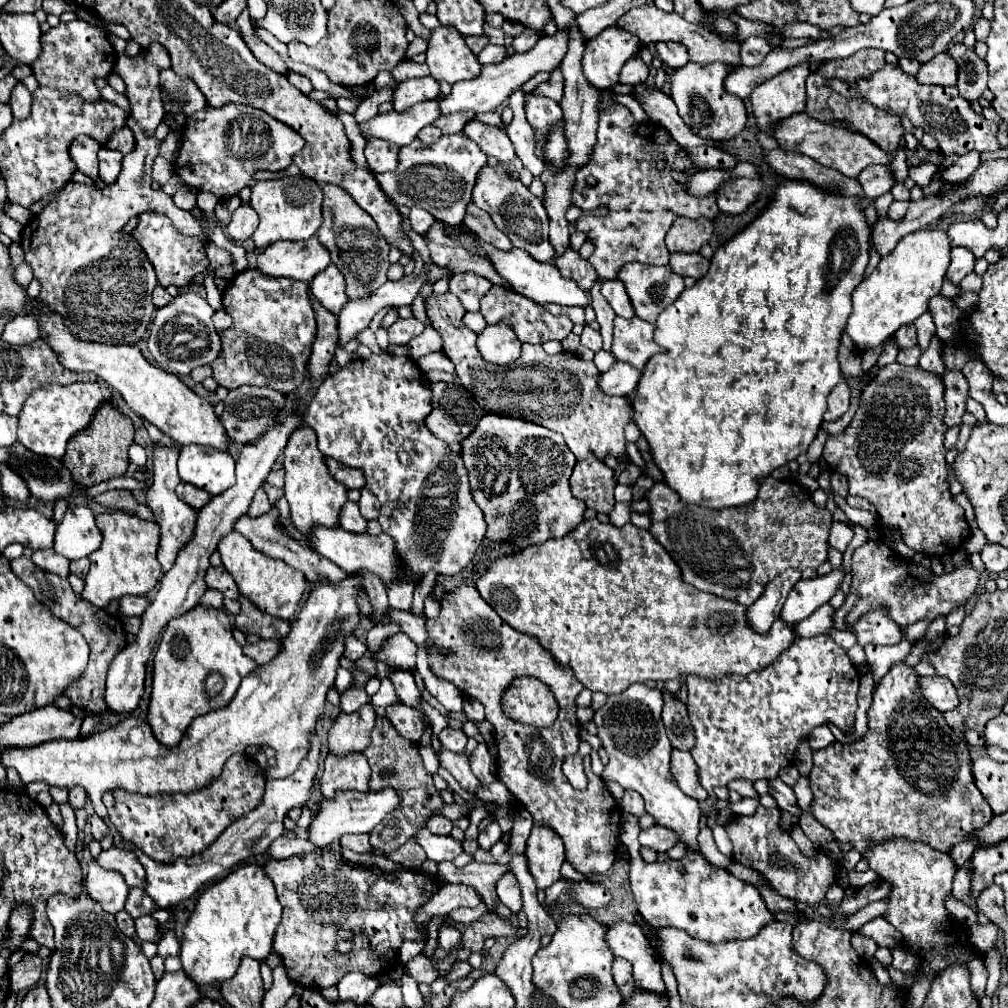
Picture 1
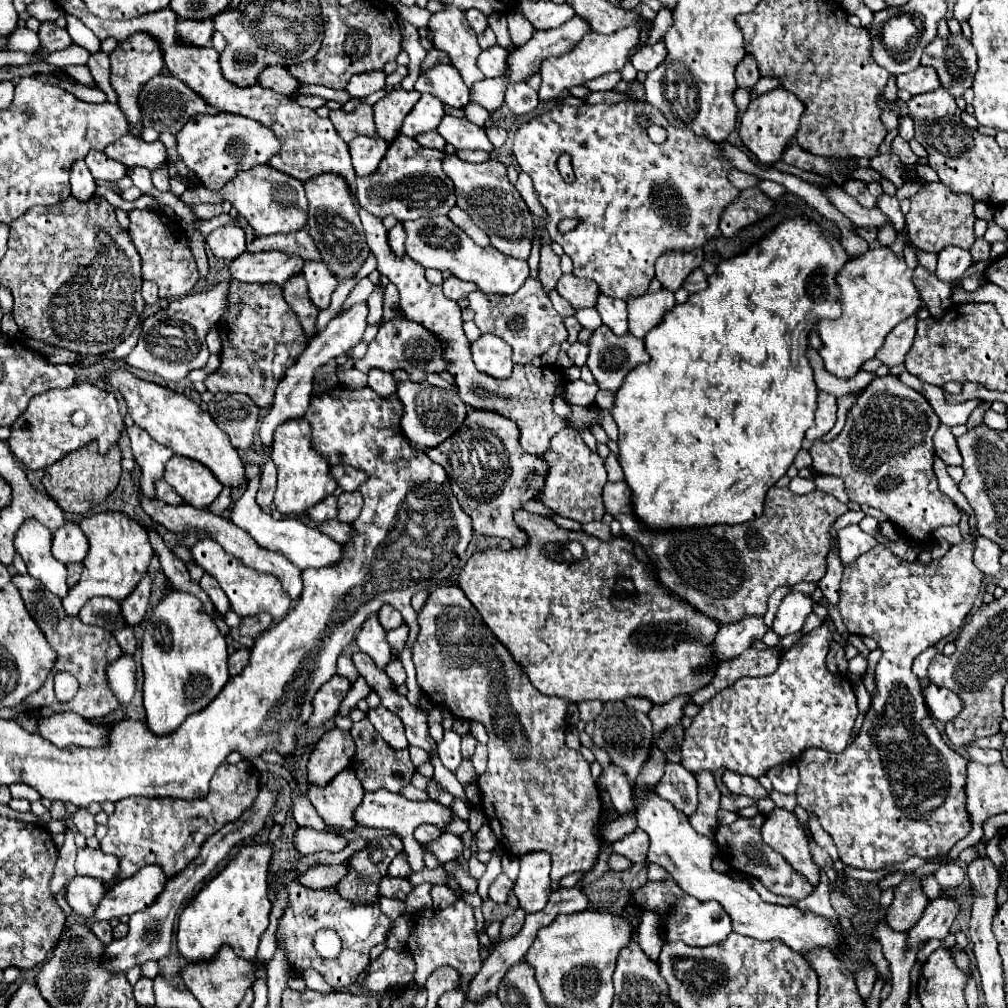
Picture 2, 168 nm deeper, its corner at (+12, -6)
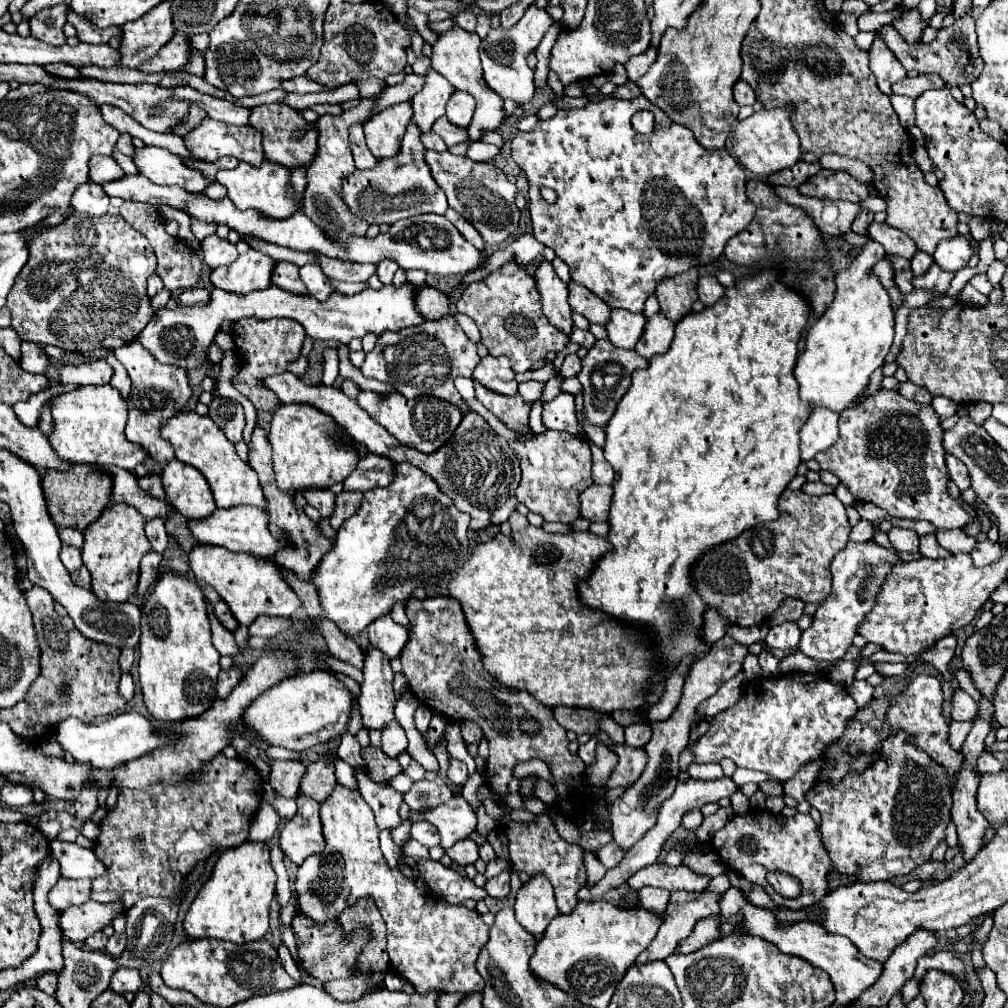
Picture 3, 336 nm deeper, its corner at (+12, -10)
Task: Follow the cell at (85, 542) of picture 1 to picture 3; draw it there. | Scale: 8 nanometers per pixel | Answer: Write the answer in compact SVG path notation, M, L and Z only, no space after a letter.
M62 544L60 560L66 566L66 570L70 570L70 572L78 570L82 566L82 550L76 546L70 546L70 544Z

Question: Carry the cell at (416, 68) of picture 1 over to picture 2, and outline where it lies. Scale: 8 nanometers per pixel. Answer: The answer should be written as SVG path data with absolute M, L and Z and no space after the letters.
M366 72L366 74L356 74L354 78L350 78L348 86L344 88L350 94L350 100L354 98L366 98L376 90L384 88L384 78L386 74L380 72Z

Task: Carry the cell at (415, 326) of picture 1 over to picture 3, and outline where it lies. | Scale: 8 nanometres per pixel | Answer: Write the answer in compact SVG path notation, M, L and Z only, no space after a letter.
M452 306L452 312L450 312L450 318L442 318L438 322L422 322L418 326L410 326L410 328L404 328L404 330L398 330L398 332L388 330L388 332L380 334L376 348L366 354L366 360L360 368L362 374L366 378L376 378L380 382L392 384L406 398L434 396L434 398L440 398L440 400L446 400L446 402L454 402L454 406L458 406L462 412L466 412L464 400L454 388L454 378L456 376L472 376L474 368L478 366L478 352L476 352L476 344L470 342L470 338L466 338L466 334L462 334L462 330L454 322L452 314L454 314L454 306Z

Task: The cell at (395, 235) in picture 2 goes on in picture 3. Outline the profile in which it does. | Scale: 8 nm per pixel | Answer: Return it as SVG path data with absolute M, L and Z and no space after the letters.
M382 260L382 262L376 264L376 274L380 276L380 280L382 280L384 284L392 284L392 278L394 278L394 274L396 274L398 268L400 268L400 266L398 266L396 262L392 262L392 260Z

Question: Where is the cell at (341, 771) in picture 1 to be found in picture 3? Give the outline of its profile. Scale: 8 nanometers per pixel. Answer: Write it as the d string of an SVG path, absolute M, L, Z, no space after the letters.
M336 786L330 798L320 804L320 818L322 818L322 834L326 838L326 848L312 858L306 858L304 864L298 868L296 876L296 894L300 896L300 912L314 918L316 922L326 922L330 918L338 918L338 914L354 904L362 896L372 896L376 906L386 922L388 932L388 954L390 964L396 972L400 972L418 994L428 992L482 992L484 980L476 970L478 950L488 940L488 926L482 922L476 910L468 910L464 904L448 904L434 896L424 896L414 888L414 880L402 876L398 868L390 870L378 844L378 828L374 822L372 808L364 802L358 790L346 790L344 786Z

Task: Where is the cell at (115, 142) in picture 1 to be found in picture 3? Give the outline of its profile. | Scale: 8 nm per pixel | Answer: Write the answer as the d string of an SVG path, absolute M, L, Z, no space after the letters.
M158 146L136 148L132 160L138 172L154 184L180 186L188 192L202 192L208 184L212 184L198 170L186 168L176 154Z

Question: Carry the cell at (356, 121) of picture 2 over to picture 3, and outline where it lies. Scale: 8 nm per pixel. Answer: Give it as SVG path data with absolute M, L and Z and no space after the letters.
M378 94L368 96L368 98L360 98L360 104L346 110L344 114L338 116L320 116L320 120L316 122L316 128L320 130L320 152L318 158L308 166L306 170L306 190L304 190L304 198L302 198L302 212L332 240L332 242L348 242L352 236L364 236L368 230L368 222L364 222L362 218L358 218L356 214L350 214L350 208L346 206L344 198L342 198L342 182L344 176L352 174L356 170L354 160L352 160L352 152L348 146L348 128L354 124L364 124L372 118L372 112L376 108L378 102Z

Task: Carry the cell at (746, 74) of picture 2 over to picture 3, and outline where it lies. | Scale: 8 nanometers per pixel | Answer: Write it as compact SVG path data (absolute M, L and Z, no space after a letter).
M738 80L736 82L736 86L734 86L734 100L740 104L740 106L744 106L744 104L754 104L756 102L756 94L754 94L754 88L746 82L746 80Z

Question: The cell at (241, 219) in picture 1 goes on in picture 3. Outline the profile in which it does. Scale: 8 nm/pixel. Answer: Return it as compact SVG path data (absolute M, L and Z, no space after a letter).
M216 234L206 236L206 238L202 240L200 250L202 250L204 262L206 262L210 268L226 266L226 264L230 264L230 262L234 262L234 260L238 258L236 246L234 246L230 240L218 238Z

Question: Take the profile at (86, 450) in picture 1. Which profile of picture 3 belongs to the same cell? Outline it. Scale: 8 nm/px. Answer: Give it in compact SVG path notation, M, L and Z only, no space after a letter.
M72 464L68 470L46 470L42 478L42 490L48 512L56 526L74 526L78 530L84 530L110 504L112 476L88 464Z

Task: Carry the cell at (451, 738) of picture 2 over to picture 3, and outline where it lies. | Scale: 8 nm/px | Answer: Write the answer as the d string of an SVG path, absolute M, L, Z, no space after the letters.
M450 758L450 768L448 768L448 778L456 784L456 786L462 786L466 782L466 764L462 760L456 760L456 758Z

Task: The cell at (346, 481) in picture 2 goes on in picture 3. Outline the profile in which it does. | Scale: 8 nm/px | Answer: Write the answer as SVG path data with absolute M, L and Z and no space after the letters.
M372 452L362 454L358 466L354 468L354 472L344 480L344 490L372 490L378 486L388 486L392 480L392 462L384 456L376 456Z

